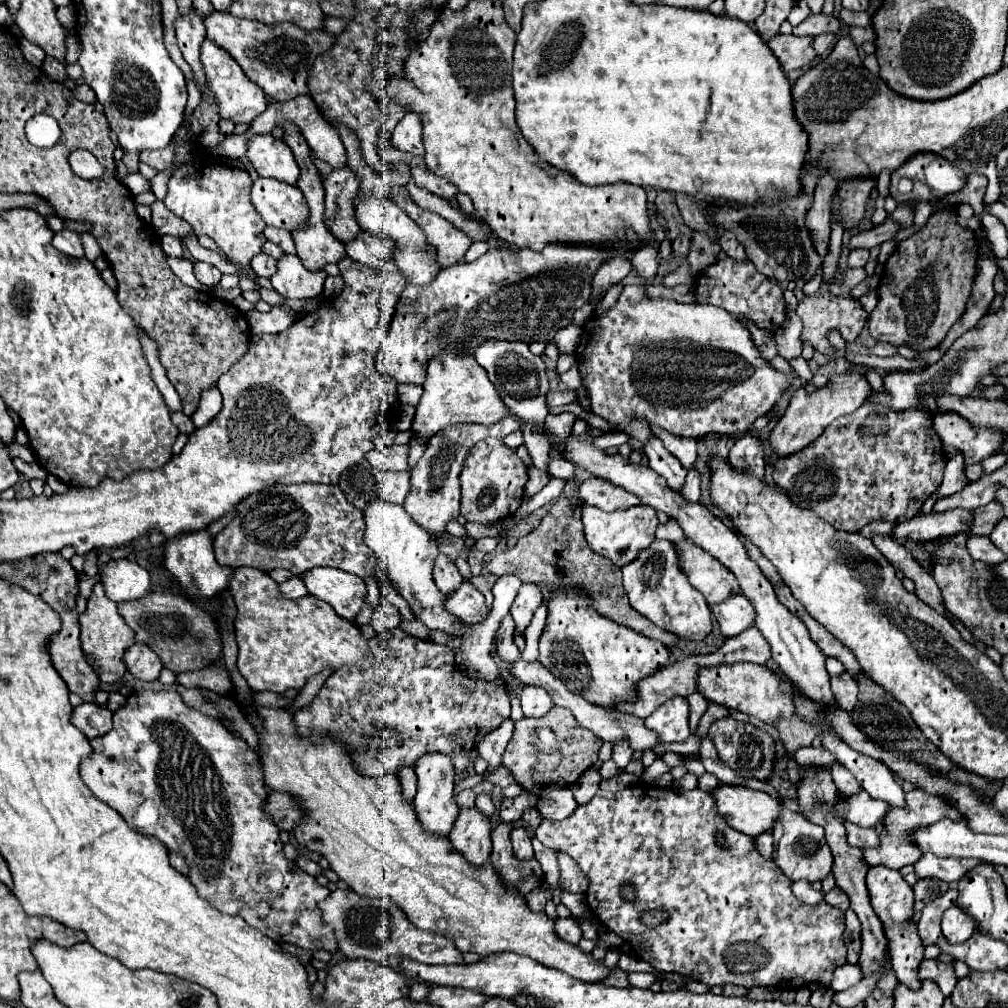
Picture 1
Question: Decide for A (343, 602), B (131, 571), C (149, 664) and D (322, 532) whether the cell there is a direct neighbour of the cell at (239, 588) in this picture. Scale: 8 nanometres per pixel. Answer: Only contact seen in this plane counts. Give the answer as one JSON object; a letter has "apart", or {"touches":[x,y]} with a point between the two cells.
{"A":{"touches":[331,607]},"B":"apart","C":"apart","D":{"touches":[253,567]}}

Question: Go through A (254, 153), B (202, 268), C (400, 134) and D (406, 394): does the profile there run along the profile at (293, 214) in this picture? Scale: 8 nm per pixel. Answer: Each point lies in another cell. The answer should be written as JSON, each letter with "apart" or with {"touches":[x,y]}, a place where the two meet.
{"A":{"touches":[278,180]},"B":"apart","C":"apart","D":"apart"}

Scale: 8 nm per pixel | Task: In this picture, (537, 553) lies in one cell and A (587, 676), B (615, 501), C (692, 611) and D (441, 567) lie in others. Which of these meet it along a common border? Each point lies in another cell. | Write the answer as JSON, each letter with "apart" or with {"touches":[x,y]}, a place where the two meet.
{"A":{"touches":[610,617]},"B":{"touches":[580,499]},"C":{"touches":[640,613]},"D":"apart"}

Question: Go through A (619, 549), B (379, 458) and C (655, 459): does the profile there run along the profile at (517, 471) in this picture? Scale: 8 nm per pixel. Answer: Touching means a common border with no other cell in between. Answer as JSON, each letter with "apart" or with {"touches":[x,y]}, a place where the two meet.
{"A":"apart","B":"apart","C":"apart"}

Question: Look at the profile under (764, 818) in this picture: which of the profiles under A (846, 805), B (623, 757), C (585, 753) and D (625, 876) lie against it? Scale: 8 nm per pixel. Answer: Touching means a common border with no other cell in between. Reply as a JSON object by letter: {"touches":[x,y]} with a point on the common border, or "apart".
{"A":"apart","B":"apart","C":"apart","D":{"touches":[727,822]}}

